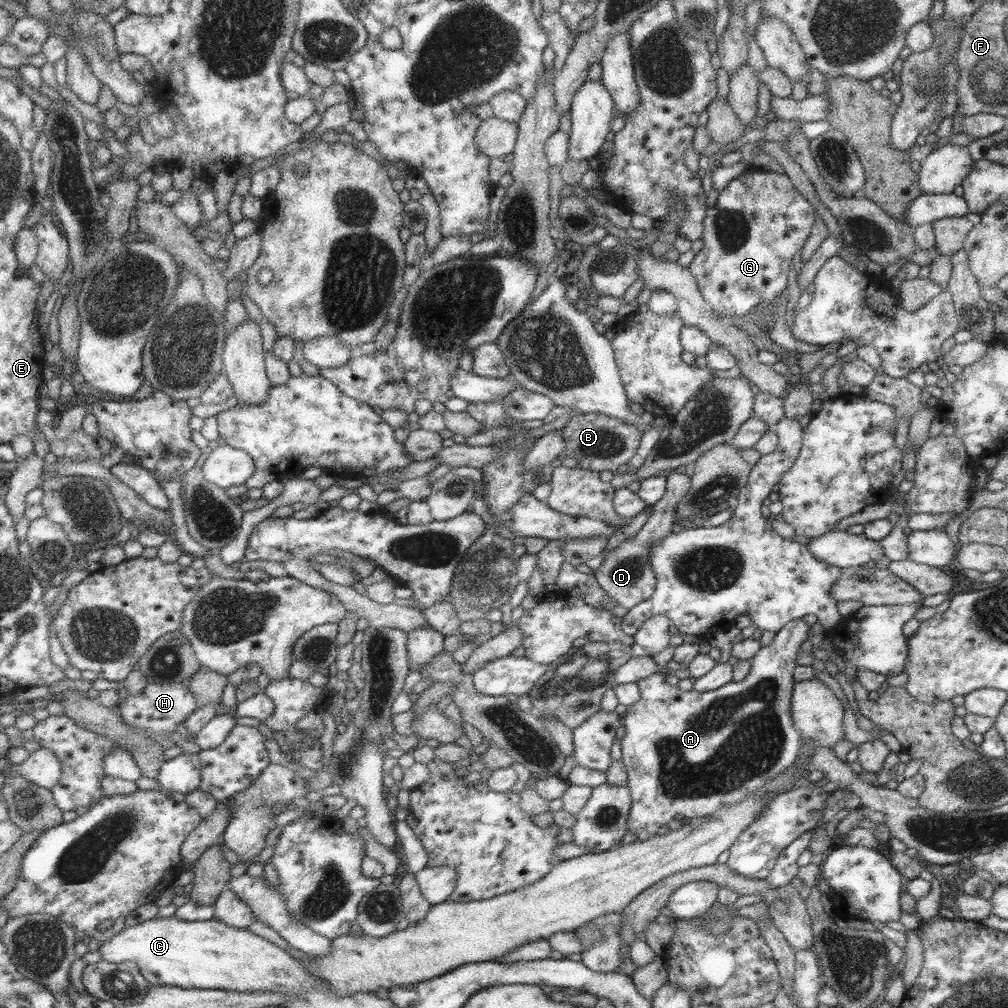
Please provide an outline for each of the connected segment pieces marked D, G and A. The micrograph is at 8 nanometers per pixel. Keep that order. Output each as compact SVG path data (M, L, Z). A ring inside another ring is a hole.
M671 471L666 476L666 489L663 496L652 505L652 514L641 528L628 539L625 539L614 550L605 553L602 562L592 575L597 584L612 598L616 604L623 608L631 608L638 602L647 600L654 591L656 578L653 572L649 549L657 543L660 538L665 538L671 531L674 523L674 508L677 501L688 491L690 480L684 473Z
M773 171L763 172L744 172L738 174L735 178L732 178L727 186L723 187L723 190L718 192L715 204L711 207L706 208L705 216L702 220L702 235L701 240L703 242L703 248L695 253L691 263L687 267L687 270L693 274L695 278L697 289L702 295L702 298L711 307L713 312L721 317L723 320L728 320L731 317L740 318L748 315L751 308L755 308L757 304L761 302L771 302L775 298L779 298L779 295L785 292L787 286L787 275L789 274L789 264L793 258L793 254L797 250L801 250L807 236L809 236L809 230L813 226L813 220L815 220L814 210L812 206L801 196L801 193L792 185L792 182L787 178L785 174L775 173Z
M802 619L786 622L777 630L770 643L756 650L756 653L752 656L749 672L743 680L739 682L727 682L727 684L715 690L697 692L692 688L690 690L685 690L678 685L671 686L665 683L660 673L652 674L636 682L640 695L634 703L631 703L630 706L626 706L626 711L621 716L624 734L620 741L621 761L626 771L626 788L630 791L631 801L629 816L627 818L627 831L635 834L636 840L643 842L651 838L659 827L666 826L670 820L675 818L705 817L717 813L717 811L723 809L723 807L729 807L729 805L733 805L733 803L739 803L745 799L745 797L751 795L751 793L759 791L767 781L779 777L779 774L783 773L785 769L791 767L791 764L795 763L795 758L797 758L798 750L801 747L801 742L799 742L800 732L794 727L790 711L791 693L794 685L793 668L797 665L796 654L800 650L799 645L804 640L807 640L809 628L810 625L805 623Z

